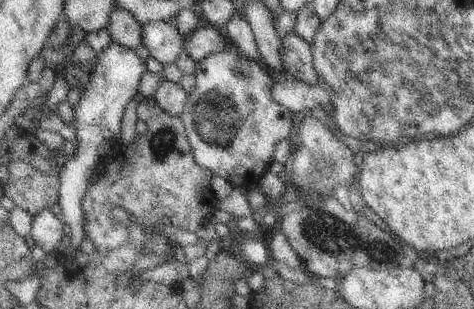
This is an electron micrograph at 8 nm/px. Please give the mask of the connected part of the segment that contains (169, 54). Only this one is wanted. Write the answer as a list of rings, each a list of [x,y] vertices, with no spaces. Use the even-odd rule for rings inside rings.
[[[171,21],[144,24],[142,37],[149,55],[162,64],[172,63],[180,55],[185,43],[185,37]]]

